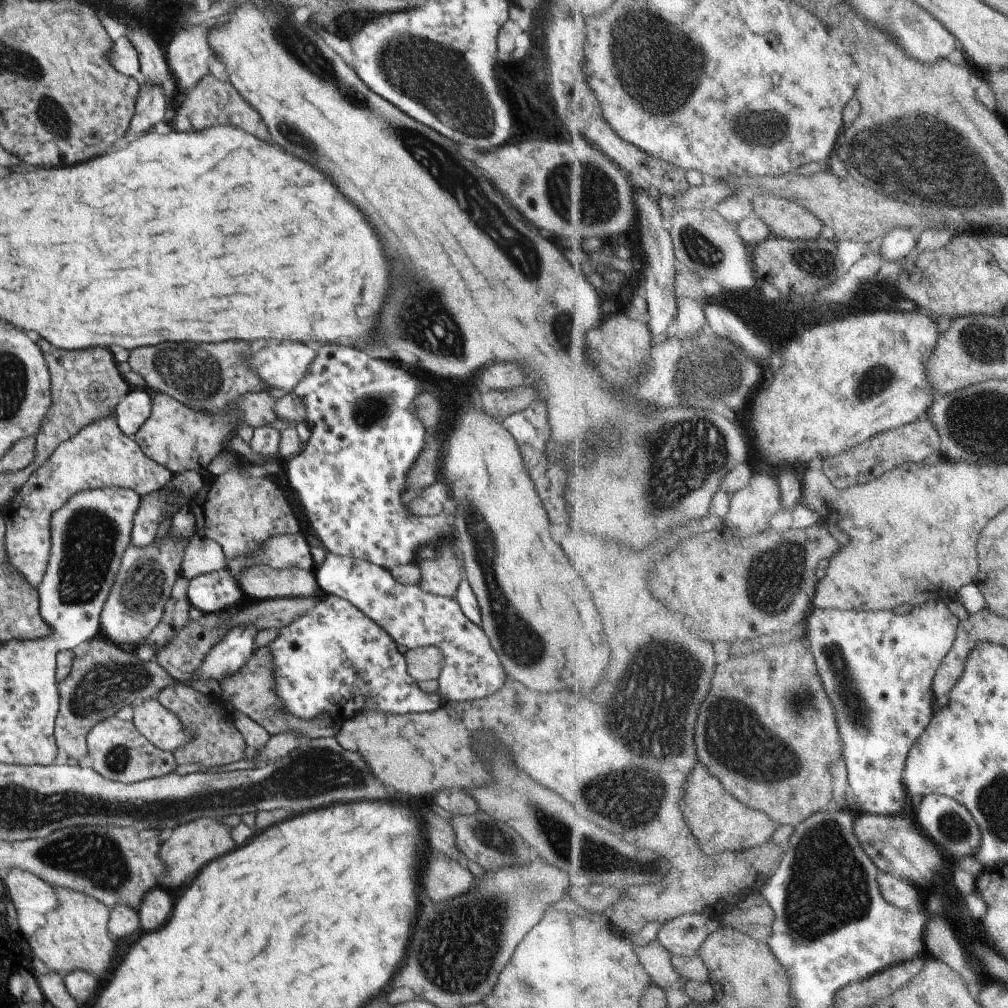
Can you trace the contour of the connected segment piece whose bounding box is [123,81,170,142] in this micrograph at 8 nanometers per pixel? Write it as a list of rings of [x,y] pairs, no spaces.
[[[140,82],[140,91],[135,99],[133,116],[123,136],[125,140],[135,140],[140,134],[153,130],[160,120],[169,119],[168,100],[160,86]]]

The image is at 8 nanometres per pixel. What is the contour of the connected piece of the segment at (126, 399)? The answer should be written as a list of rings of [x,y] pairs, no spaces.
[[[131,388],[121,397],[114,408],[114,416],[119,430],[130,438],[150,415],[152,400],[148,394],[149,390],[146,388]]]

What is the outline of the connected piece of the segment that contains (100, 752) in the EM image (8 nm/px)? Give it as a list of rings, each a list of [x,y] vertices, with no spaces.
[[[113,715],[94,724],[86,734],[86,752],[89,754],[92,769],[109,780],[132,783],[152,779],[170,773],[176,768],[173,756],[169,751],[155,748],[144,736],[141,736],[132,721],[121,720]]]

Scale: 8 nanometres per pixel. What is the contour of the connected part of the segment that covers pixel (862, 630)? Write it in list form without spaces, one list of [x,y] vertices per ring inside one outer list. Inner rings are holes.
[[[931,597],[929,601],[913,608],[911,612],[904,615],[894,614],[892,611],[842,611],[841,609],[817,609],[813,608],[806,616],[806,641],[810,651],[814,654],[818,671],[822,676],[824,689],[829,696],[831,704],[836,709],[836,721],[838,729],[843,741],[844,762],[847,768],[847,776],[849,777],[849,789],[852,797],[860,806],[862,814],[878,814],[878,815],[899,815],[905,808],[907,802],[906,784],[904,782],[904,773],[906,772],[907,761],[910,758],[910,752],[914,748],[914,744],[918,742],[919,737],[930,726],[931,719],[935,713],[934,694],[934,678],[937,674],[939,665],[942,663],[945,655],[954,647],[956,636],[958,635],[958,626],[960,620],[951,614],[951,610],[947,608],[945,602],[941,602],[939,598]]]

